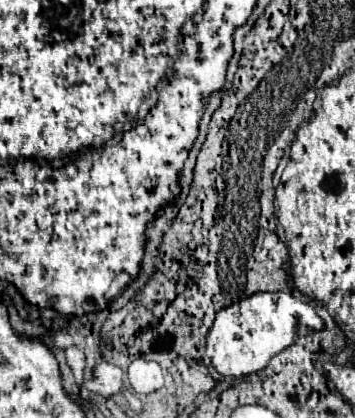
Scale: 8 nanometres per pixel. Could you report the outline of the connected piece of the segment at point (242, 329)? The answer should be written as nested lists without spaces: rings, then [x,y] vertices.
[[[257,292],[233,302],[229,310],[229,322],[219,328],[219,334],[213,326],[207,332],[207,356],[211,358],[213,368],[223,376],[239,378],[251,372],[261,372],[275,354],[297,342],[299,326],[307,326],[311,332],[321,332],[325,328],[325,322],[311,304],[297,300],[287,292]]]

